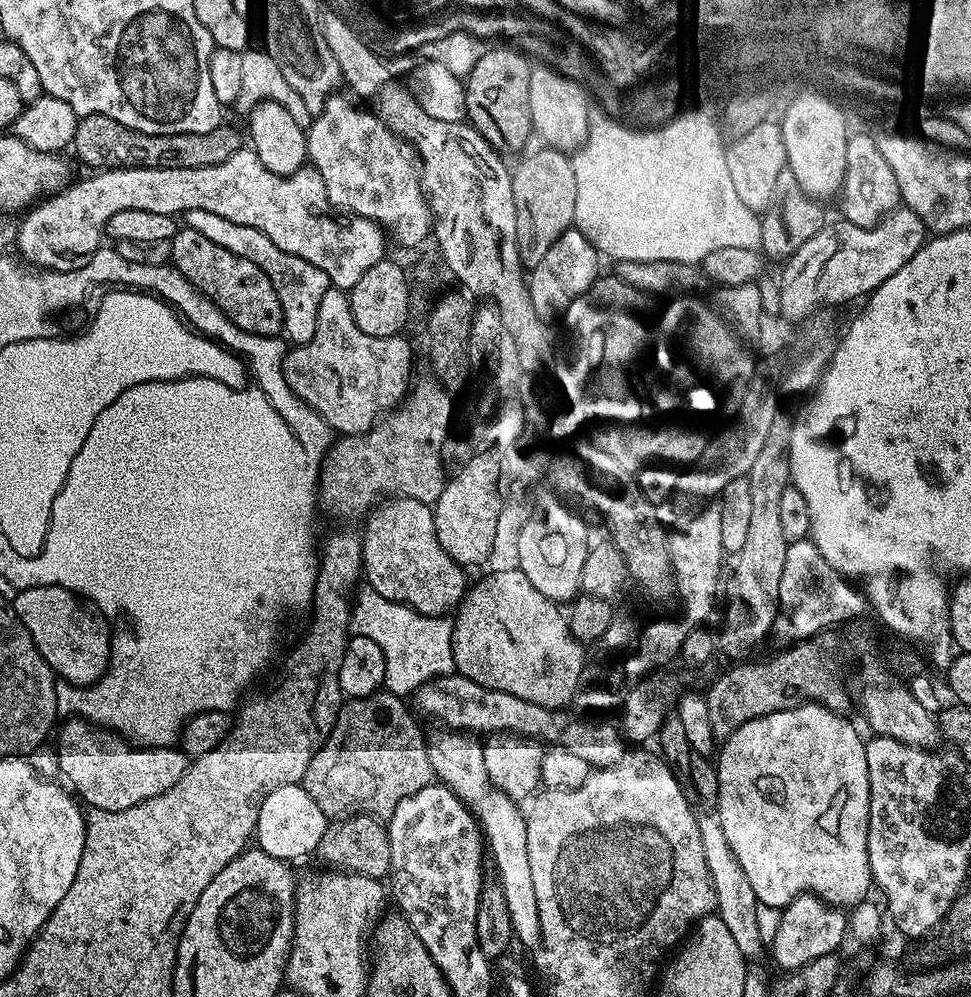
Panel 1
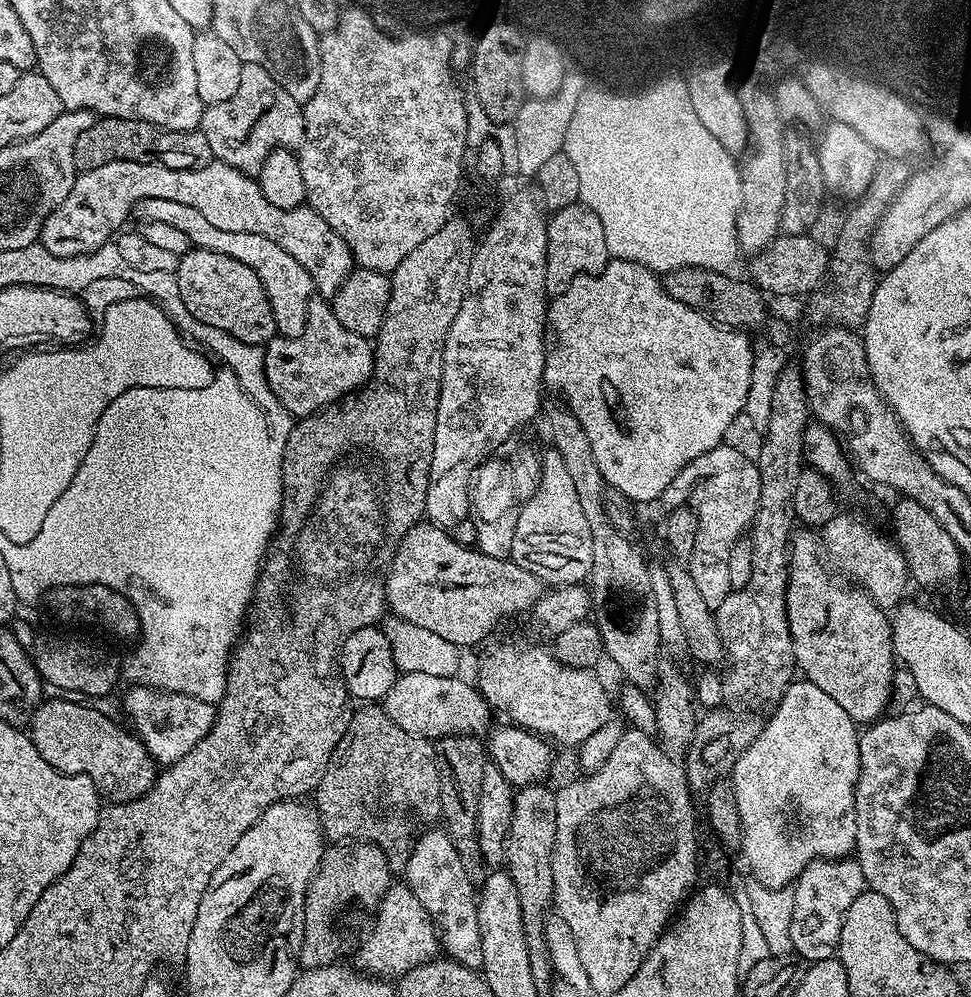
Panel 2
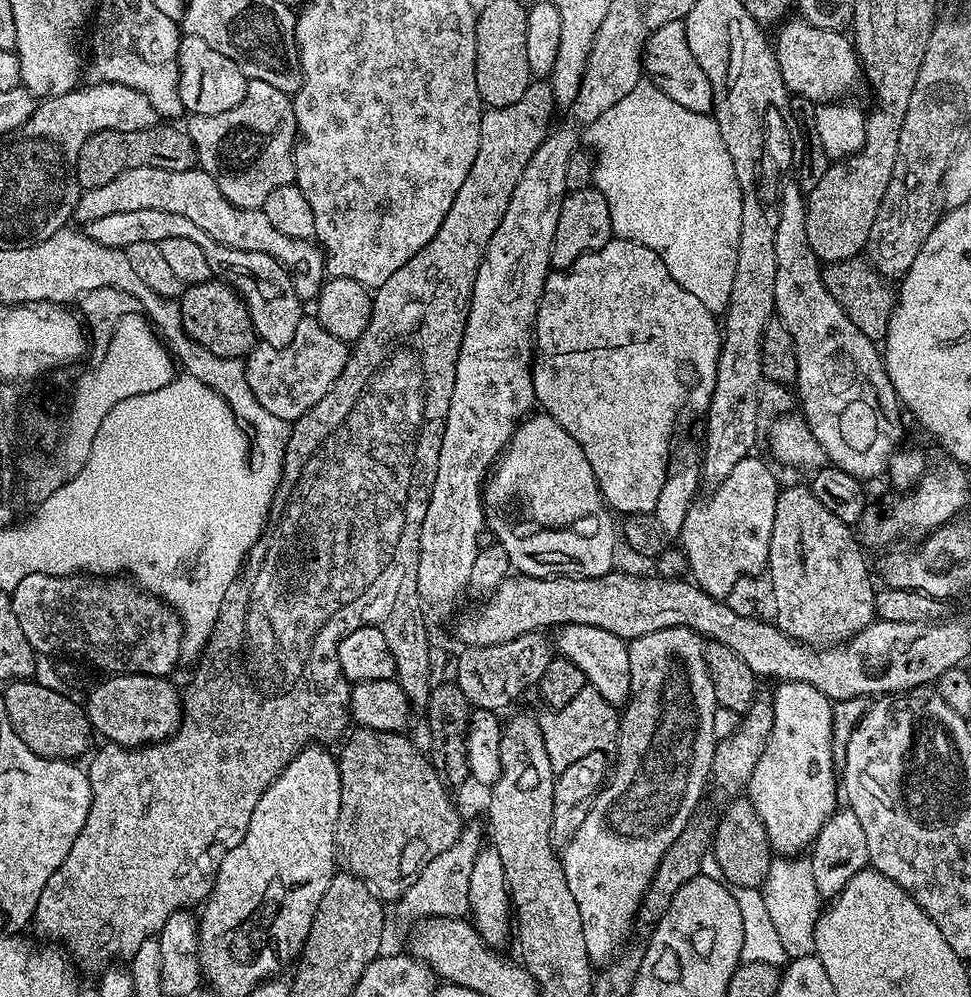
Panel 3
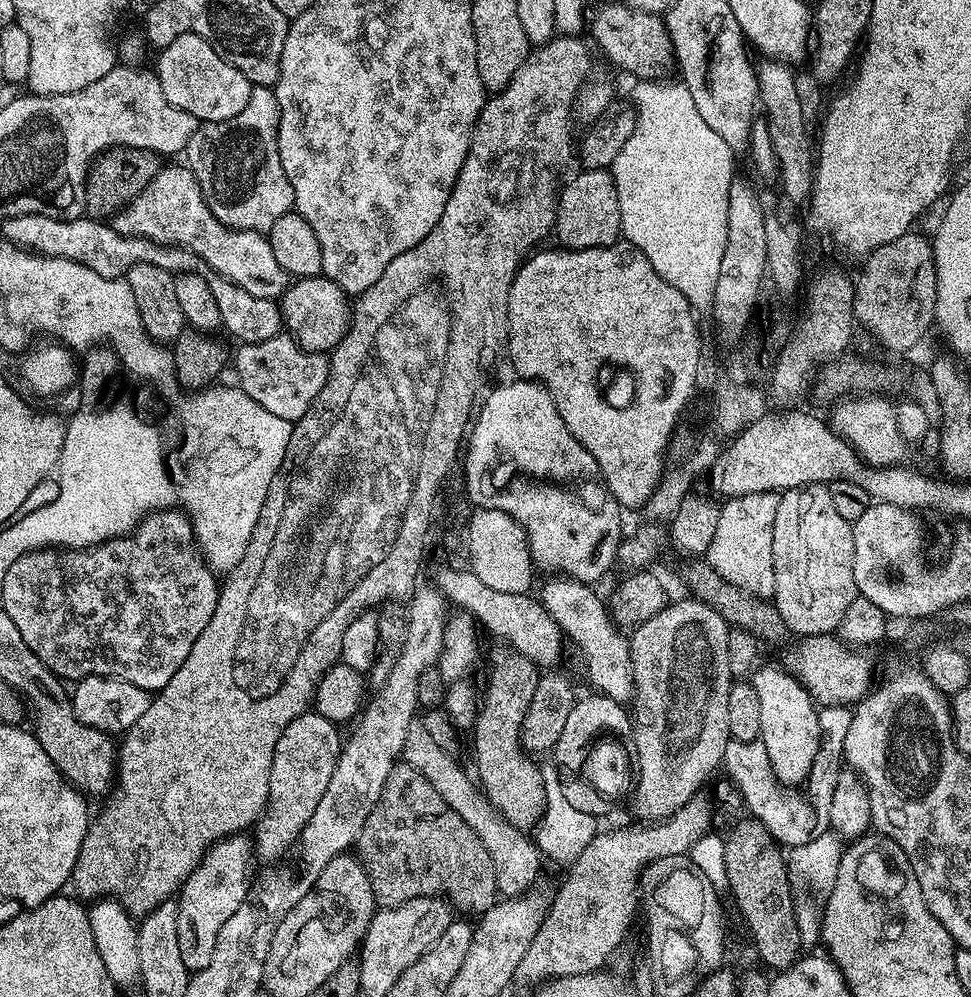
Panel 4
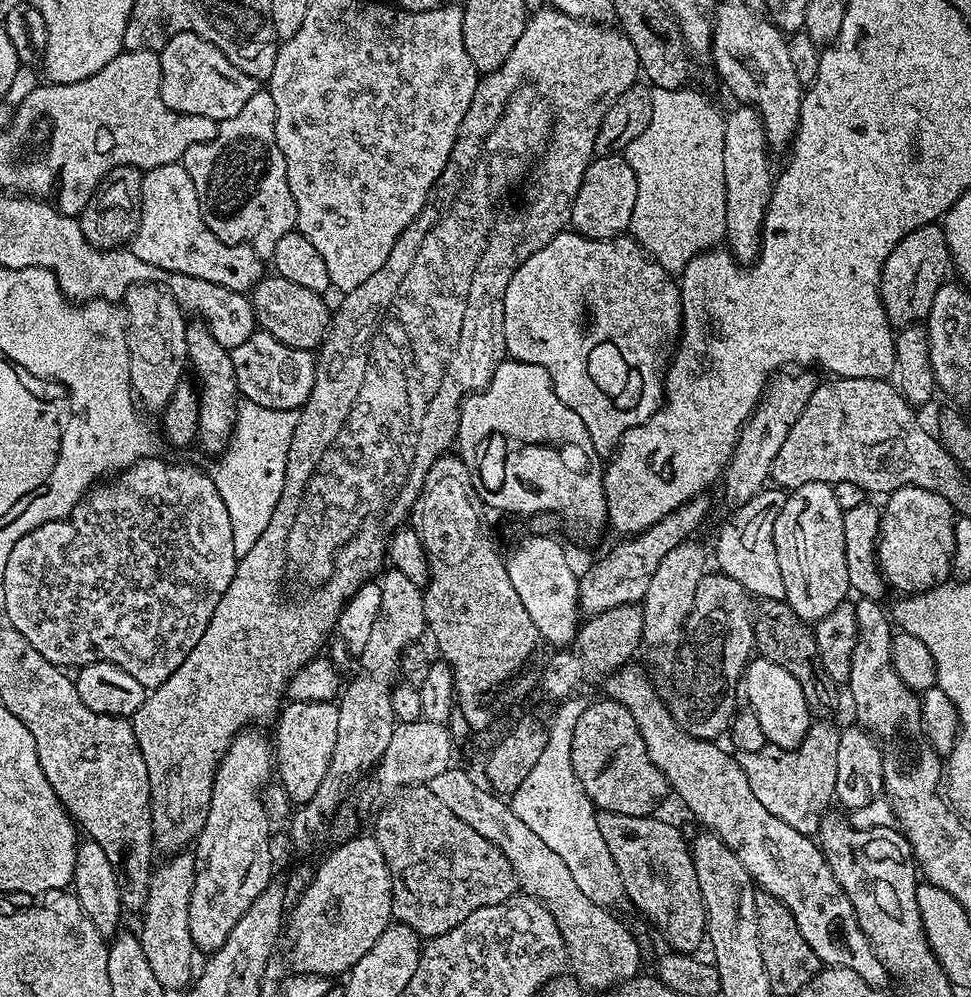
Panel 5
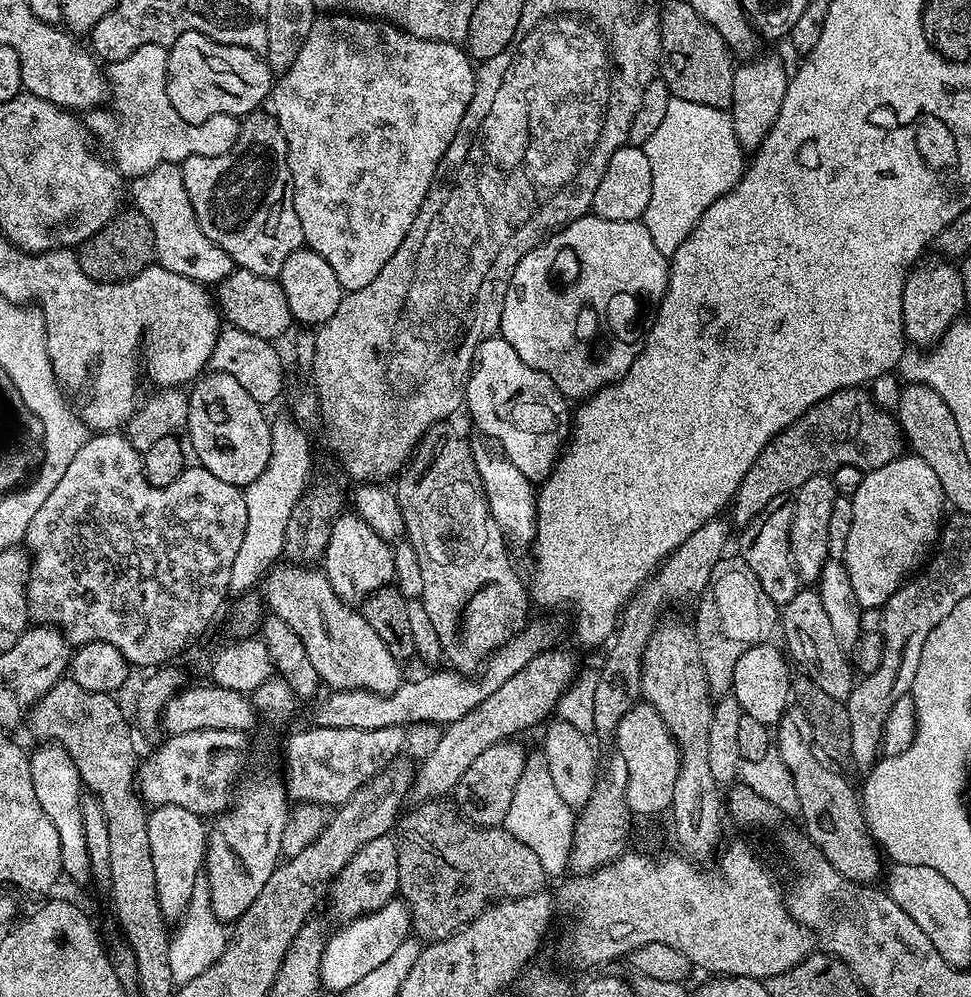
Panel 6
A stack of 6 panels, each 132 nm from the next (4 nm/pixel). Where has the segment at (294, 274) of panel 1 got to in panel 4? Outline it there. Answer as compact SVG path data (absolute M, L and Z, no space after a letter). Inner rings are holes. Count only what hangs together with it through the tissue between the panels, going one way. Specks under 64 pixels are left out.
M19 216L14 220L5 221L2 228L4 228L3 239L19 244L21 248L41 252L44 256L73 260L94 270L94 274L99 276L123 277L135 263L153 263L173 274L188 271L204 276L210 286L210 294L214 294L214 302L218 302L218 314L223 331L228 331L236 342L240 344L266 342L266 338L281 335L282 317L277 301L254 298L254 294L246 294L242 286L218 274L190 248L164 244L142 236L123 236L112 228L111 223L100 218L57 220L55 216Z

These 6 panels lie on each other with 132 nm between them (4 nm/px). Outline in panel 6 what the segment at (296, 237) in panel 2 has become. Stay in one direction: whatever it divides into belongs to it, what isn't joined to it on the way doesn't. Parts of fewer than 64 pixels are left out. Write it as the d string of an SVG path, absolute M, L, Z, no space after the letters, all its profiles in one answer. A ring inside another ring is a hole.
M160 164L154 170L135 177L130 184L130 196L136 199L135 211L141 212L154 230L155 263L205 286L219 285L234 271L230 254L202 234L194 206L190 206L190 194L186 194L184 170L180 164Z

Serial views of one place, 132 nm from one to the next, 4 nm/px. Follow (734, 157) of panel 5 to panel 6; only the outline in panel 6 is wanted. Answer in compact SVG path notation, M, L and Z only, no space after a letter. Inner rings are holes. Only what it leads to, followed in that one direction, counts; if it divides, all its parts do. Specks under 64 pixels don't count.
M760 54L741 64L744 65L739 65L734 74L734 94L732 95L730 115L734 124L734 134L738 138L740 147L744 150L755 150L767 138L768 131L774 126L774 118L778 118L778 110L782 110L782 98L786 98L790 72L789 69L784 69L783 62L776 56Z

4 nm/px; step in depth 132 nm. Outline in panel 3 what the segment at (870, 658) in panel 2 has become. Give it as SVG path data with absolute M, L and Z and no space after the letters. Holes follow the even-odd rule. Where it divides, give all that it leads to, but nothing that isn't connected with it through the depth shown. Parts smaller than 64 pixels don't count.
M800 484L793 488L785 487L777 498L773 533L770 534L770 554L766 565L770 596L776 599L776 627L782 629L790 638L804 644L824 646L829 642L843 642L856 636L877 619L877 589L872 588L874 576L870 571L870 564L864 561L863 550L865 551L857 533L849 525L834 518L830 510L826 510L826 506L822 506L822 502L814 498L811 487L804 485L803 488Z

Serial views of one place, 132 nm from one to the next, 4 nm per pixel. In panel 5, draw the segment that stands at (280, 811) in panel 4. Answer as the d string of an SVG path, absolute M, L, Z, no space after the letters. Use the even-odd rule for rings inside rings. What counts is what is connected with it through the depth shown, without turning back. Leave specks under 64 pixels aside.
M293 700L281 707L274 727L274 772L278 777L278 784L284 788L293 805L305 804L307 800L314 798L322 778L326 778L330 757L334 755L334 742L338 738L338 707L331 700Z

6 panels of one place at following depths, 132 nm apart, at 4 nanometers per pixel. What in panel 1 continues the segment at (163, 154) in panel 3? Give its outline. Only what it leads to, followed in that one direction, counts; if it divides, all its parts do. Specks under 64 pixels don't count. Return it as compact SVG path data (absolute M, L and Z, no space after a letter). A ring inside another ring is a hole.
M90 114L89 116L79 117L70 143L71 151L76 151L77 158L88 167L88 170L103 170L106 168L201 168L202 166L218 166L218 162L226 162L226 158L230 158L230 154L234 154L241 147L242 136L240 140L239 134L234 129L224 128L224 126L217 126L214 130L206 130L206 134L142 134L138 130L130 130L126 126L114 122L114 118L106 118L106 114Z

